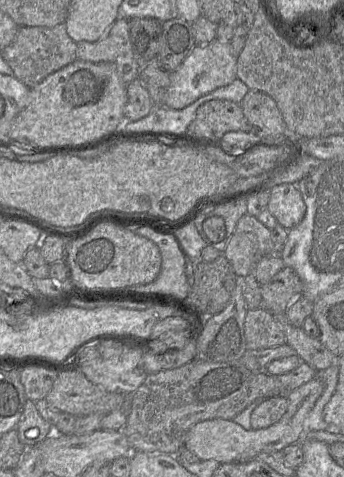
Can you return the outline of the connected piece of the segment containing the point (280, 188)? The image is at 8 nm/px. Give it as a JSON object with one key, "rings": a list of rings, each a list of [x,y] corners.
{"rings":[[[296,184],[274,185],[267,204],[269,211],[287,229],[297,226],[305,216],[306,204]]]}

